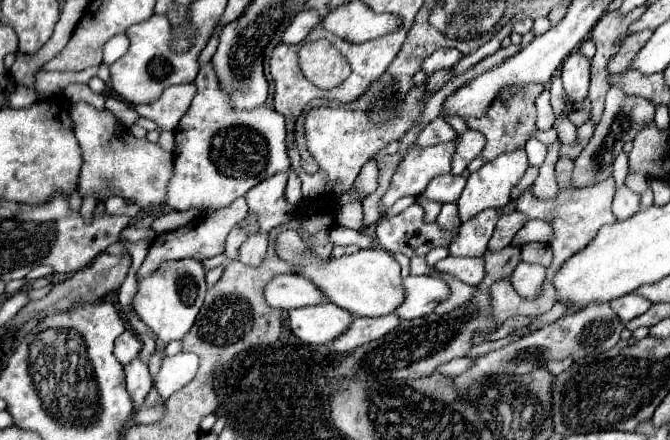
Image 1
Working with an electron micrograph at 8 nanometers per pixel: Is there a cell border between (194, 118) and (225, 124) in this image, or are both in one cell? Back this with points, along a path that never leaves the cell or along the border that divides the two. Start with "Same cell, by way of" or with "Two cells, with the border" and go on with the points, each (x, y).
Same cell, by way of (197, 123)

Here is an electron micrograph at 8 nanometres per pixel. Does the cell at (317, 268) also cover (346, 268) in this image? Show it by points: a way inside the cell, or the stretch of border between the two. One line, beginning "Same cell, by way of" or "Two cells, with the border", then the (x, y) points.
Same cell, by way of (331, 276)

